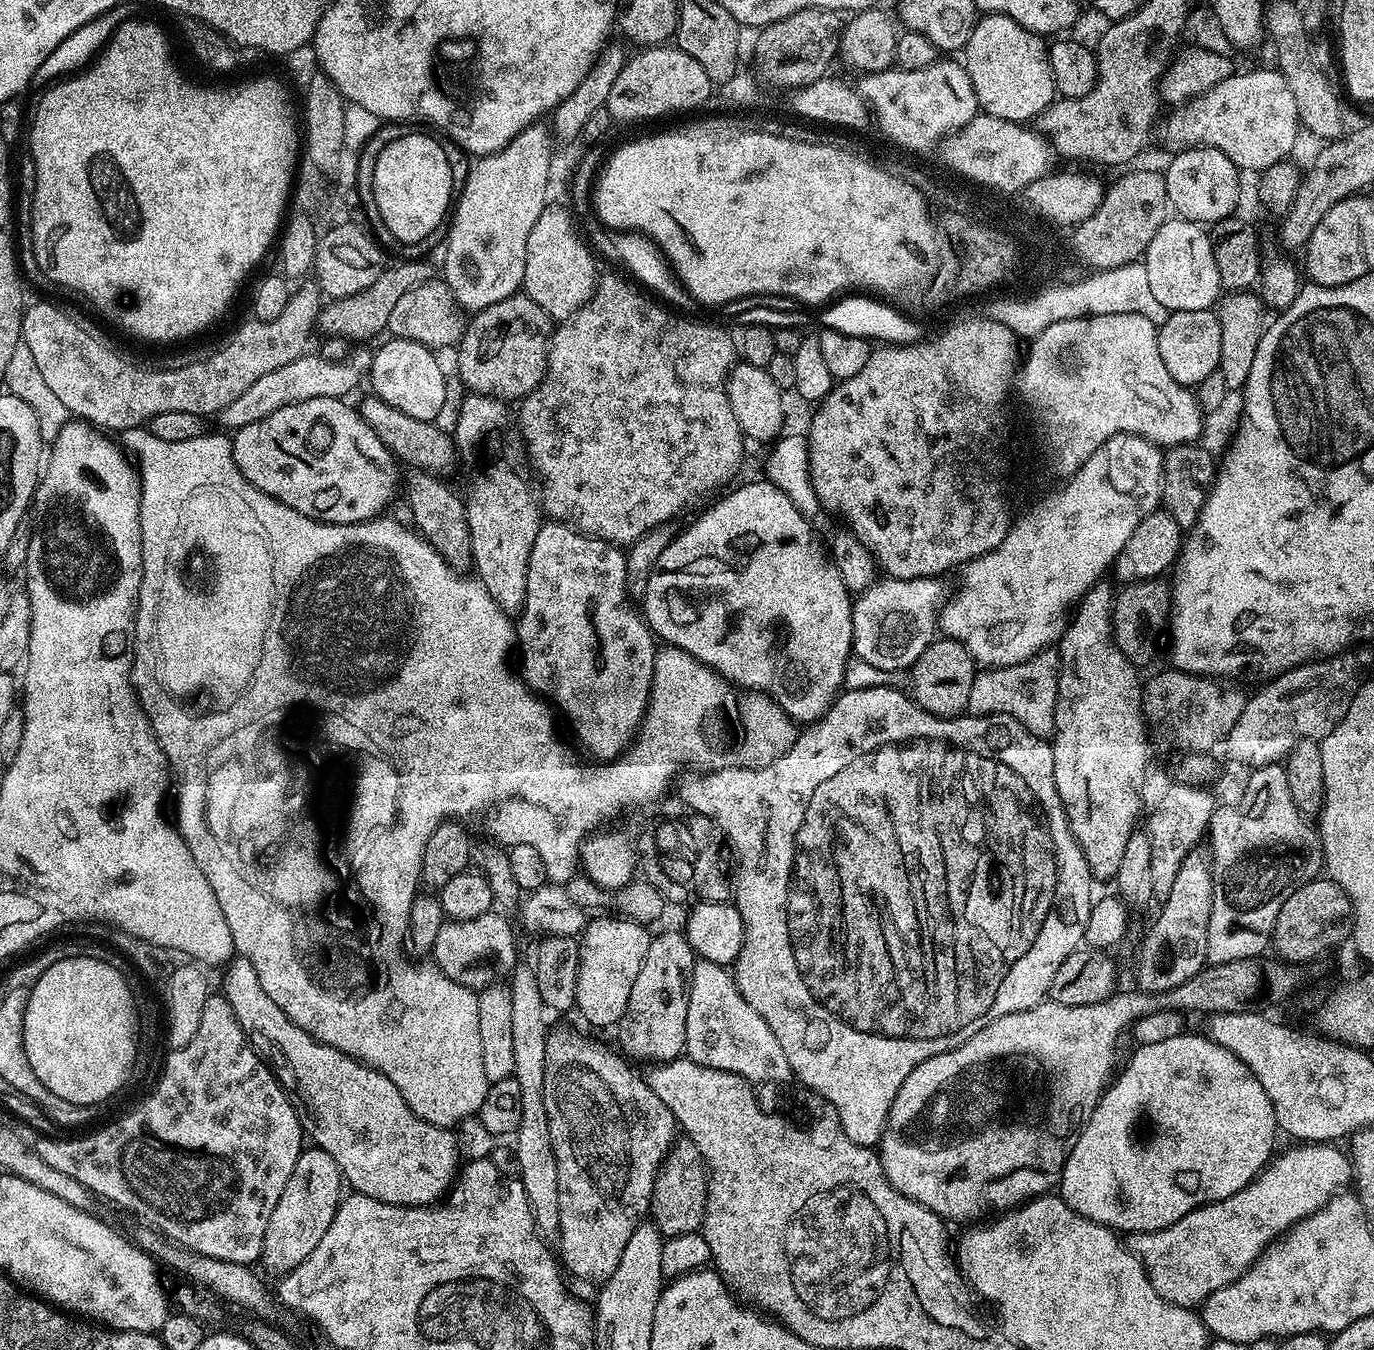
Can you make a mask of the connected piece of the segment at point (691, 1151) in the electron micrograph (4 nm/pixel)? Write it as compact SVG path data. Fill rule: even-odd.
M677 1139L656 1176L652 1191L650 1216L664 1237L701 1231L708 1202L709 1179L710 1173L702 1158L702 1150L698 1150L696 1143L690 1139Z

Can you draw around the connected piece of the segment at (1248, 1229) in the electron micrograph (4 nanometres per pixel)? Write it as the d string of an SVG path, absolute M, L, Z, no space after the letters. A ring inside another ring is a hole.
M1300 1142L1296 1148L1288 1148L1284 1153L1273 1155L1264 1168L1238 1194L1213 1204L1203 1204L1201 1208L1190 1210L1178 1222L1169 1228L1157 1232L1137 1232L1131 1237L1130 1244L1140 1261L1144 1264L1146 1274L1171 1304L1183 1308L1195 1309L1203 1305L1216 1290L1222 1286L1230 1286L1240 1277L1272 1244L1275 1244L1289 1229L1301 1220L1313 1216L1324 1204L1333 1197L1341 1195L1344 1188L1353 1183L1354 1169L1351 1159L1339 1152L1339 1147L1328 1142Z

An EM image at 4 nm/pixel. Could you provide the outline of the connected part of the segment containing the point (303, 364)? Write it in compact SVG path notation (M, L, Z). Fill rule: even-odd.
M368 346L353 347L347 355L339 360L323 360L318 354L305 354L294 362L286 362L286 366L278 366L278 370L270 370L270 374L262 374L262 378L257 378L254 386L250 386L250 390L238 394L238 398L234 398L234 402L230 402L230 406L222 406L222 410L218 413L218 421L220 420L222 427L229 428L229 430L224 430L235 434L242 426L250 426L250 422L262 422L262 418L270 418L270 414L274 414L274 410L282 410L282 406L294 406L294 402L310 402L310 398L339 400L347 397L347 392L354 391L363 380L365 383L366 377L372 371L373 349L366 347Z

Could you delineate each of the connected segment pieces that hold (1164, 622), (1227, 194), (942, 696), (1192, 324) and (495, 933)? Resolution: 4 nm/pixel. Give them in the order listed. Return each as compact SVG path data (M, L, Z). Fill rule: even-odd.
M1163 579L1134 580L1123 585L1124 589L1116 592L1116 606L1112 611L1112 633L1116 645L1122 654L1128 656L1131 664L1137 669L1144 667L1156 656L1156 647L1160 644L1160 635L1167 633L1172 619L1172 603L1174 592Z
M1185 148L1177 151L1173 156L1176 157L1169 162L1168 169L1163 169L1162 172L1171 211L1179 219L1193 220L1195 224L1201 226L1211 226L1220 220L1229 219L1235 213L1232 211L1240 200L1241 169L1236 168L1234 162L1230 162L1230 158L1226 158L1226 154L1222 154L1222 150L1217 148Z
M933 639L930 647L917 658L910 669L912 675L910 695L920 707L935 716L961 715L970 702L970 686L974 686L977 671L978 665L966 645L958 640Z
M1212 310L1169 312L1166 322L1158 328L1158 354L1170 370L1170 378L1185 386L1200 384L1211 372L1217 371L1222 354L1222 326L1219 315Z
M493 910L482 914L478 918L469 920L448 920L438 930L438 938L434 938L430 956L434 964L440 968L456 984L461 984L473 990L483 990L493 987L516 964L516 936L512 933L512 924L504 916L499 916L499 911Z

